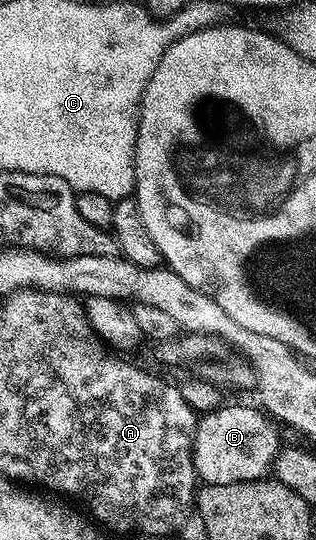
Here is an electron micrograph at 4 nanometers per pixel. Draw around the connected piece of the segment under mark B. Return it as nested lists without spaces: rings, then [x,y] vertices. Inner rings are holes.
[[[222,405],[216,407],[213,411],[204,412],[198,418],[197,429],[191,435],[191,467],[196,478],[202,484],[235,485],[239,481],[263,479],[270,474],[273,458],[277,455],[283,440],[277,436],[276,429],[278,430],[278,428],[266,415],[266,412],[256,406],[253,407],[228,407],[228,405]]]

